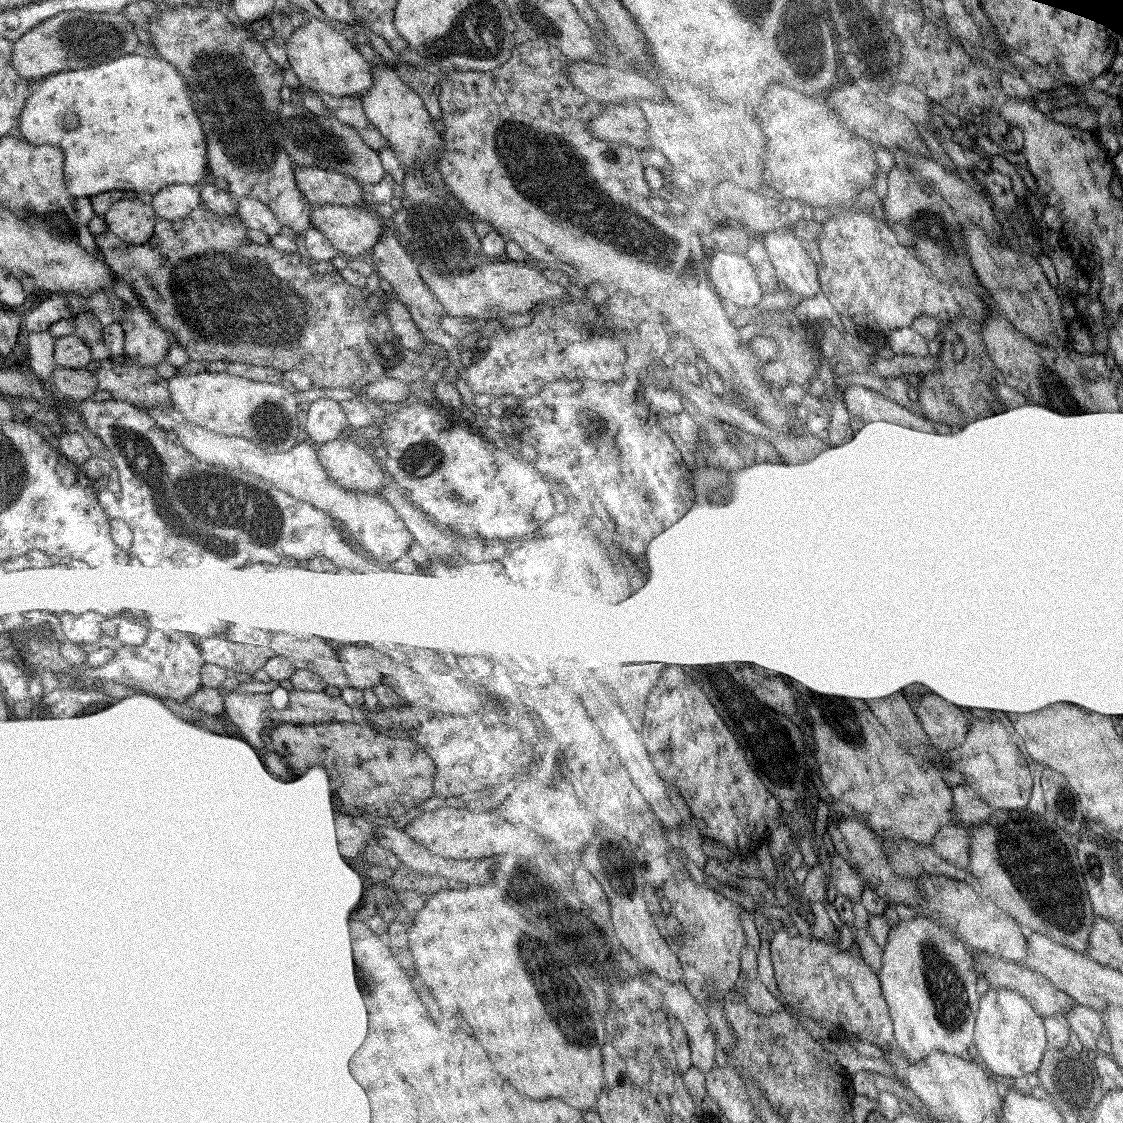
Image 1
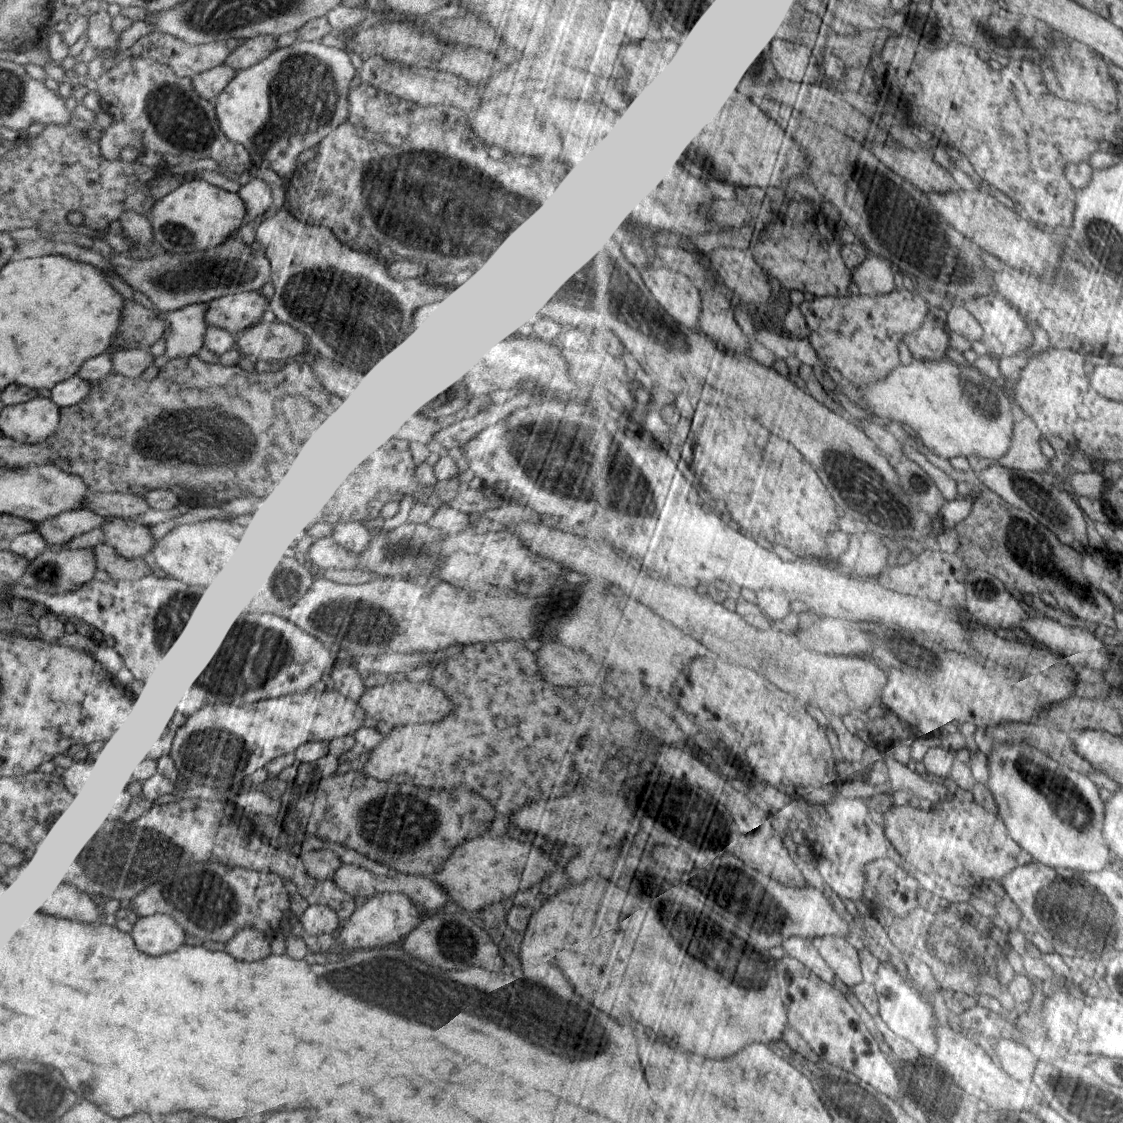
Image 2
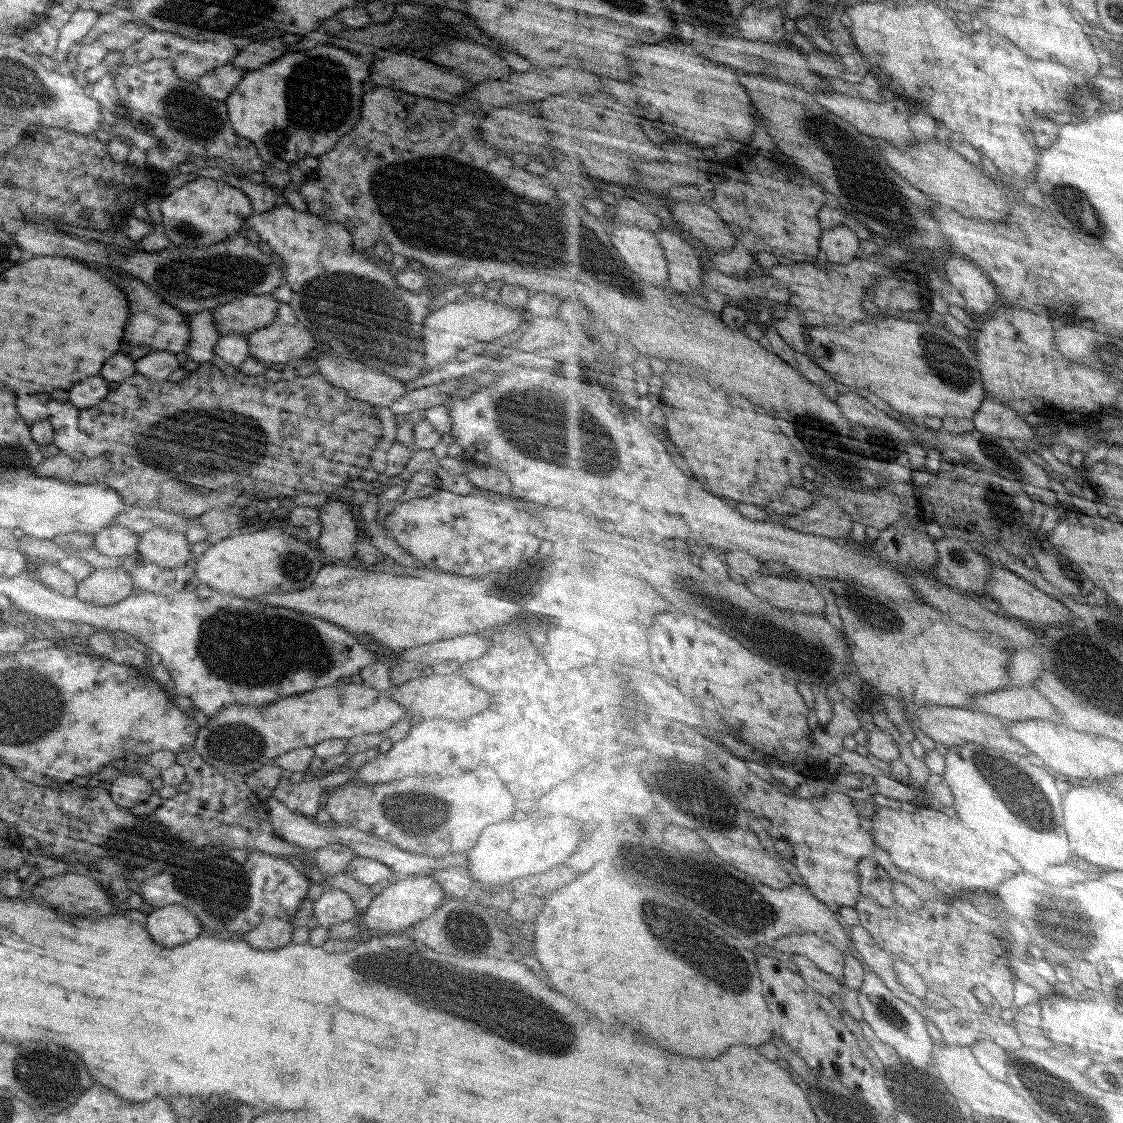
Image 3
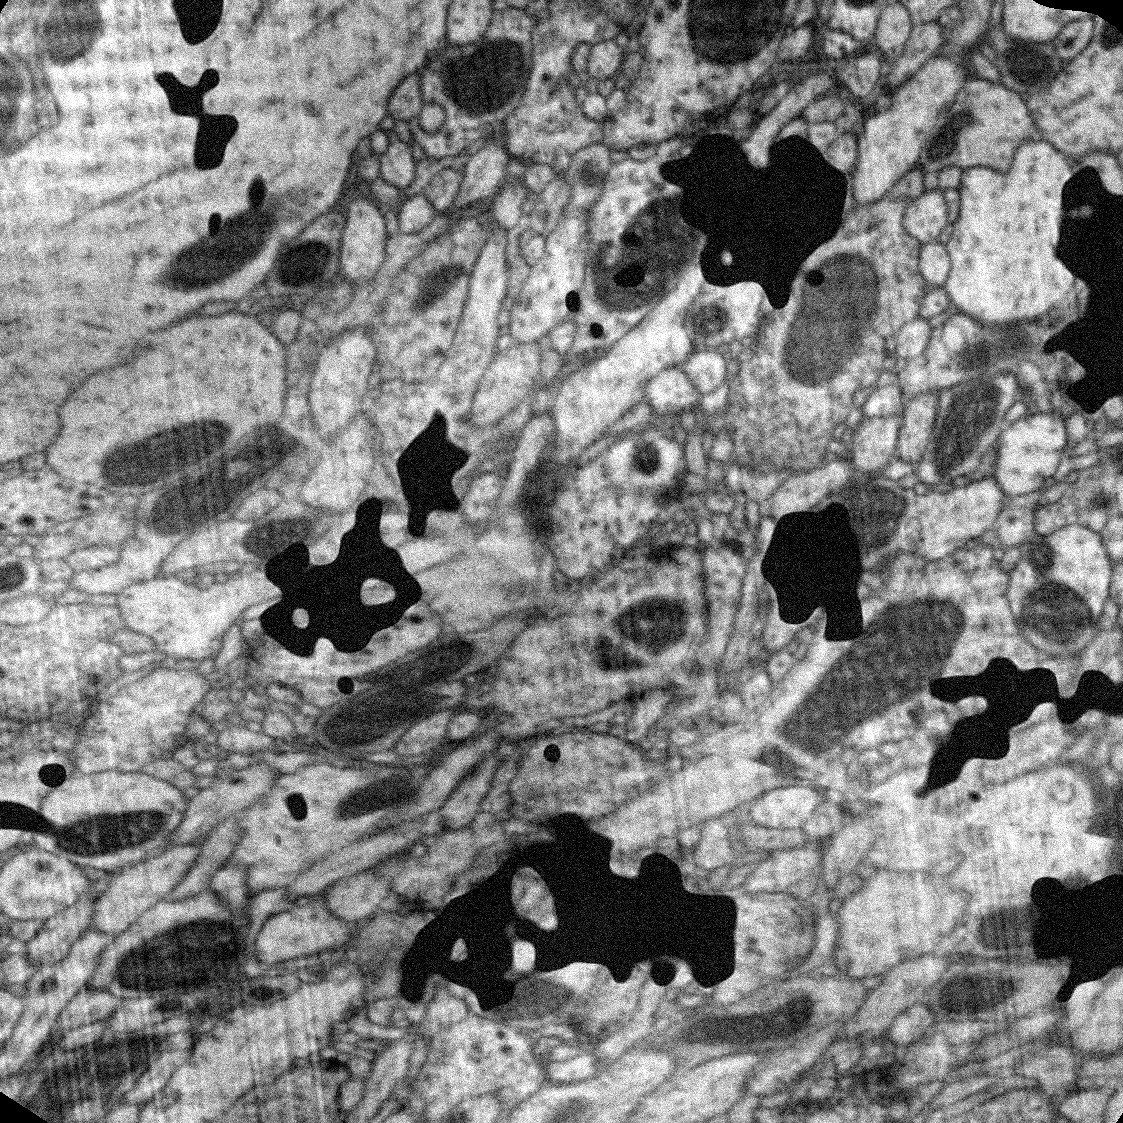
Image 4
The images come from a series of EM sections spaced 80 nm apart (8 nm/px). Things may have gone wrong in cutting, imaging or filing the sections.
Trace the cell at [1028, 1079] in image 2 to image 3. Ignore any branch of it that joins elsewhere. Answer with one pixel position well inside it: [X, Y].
[995, 1059]

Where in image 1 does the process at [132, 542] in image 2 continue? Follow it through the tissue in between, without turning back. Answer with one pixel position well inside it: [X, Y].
[146, 344]

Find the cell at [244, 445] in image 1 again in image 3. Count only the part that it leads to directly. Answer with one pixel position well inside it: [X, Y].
[401, 612]

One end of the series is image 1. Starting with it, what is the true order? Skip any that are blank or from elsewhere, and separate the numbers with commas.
1, 4, 3, 2

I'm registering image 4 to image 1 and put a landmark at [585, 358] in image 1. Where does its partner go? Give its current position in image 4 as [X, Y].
[712, 638]

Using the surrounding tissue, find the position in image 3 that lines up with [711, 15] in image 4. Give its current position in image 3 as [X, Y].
[32, 725]

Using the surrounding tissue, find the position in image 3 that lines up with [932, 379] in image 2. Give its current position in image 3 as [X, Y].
[905, 342]

